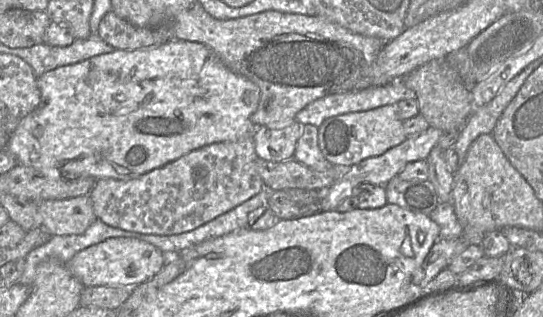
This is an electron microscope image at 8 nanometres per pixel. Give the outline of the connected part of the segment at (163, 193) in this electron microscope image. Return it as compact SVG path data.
M252 136L236 142L212 143L138 177L98 179L88 196L97 219L106 225L141 234L181 234L213 220L264 190L256 168L258 159Z

